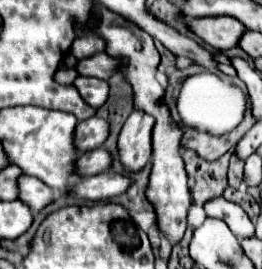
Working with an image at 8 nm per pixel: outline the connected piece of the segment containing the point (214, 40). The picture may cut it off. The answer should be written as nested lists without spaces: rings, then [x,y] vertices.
[[[210,16],[210,18],[194,18],[188,22],[196,36],[200,36],[206,44],[216,50],[236,48],[240,38],[246,34],[246,26],[240,24],[232,16]]]

